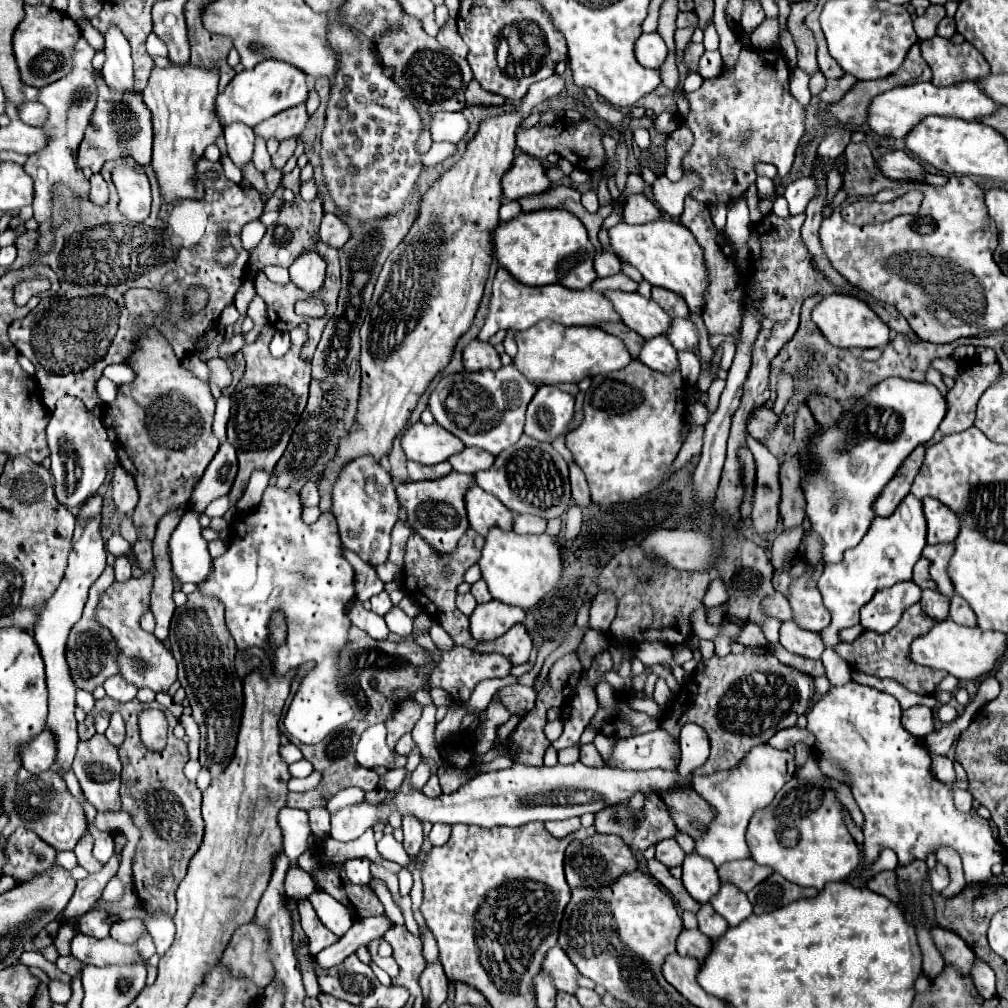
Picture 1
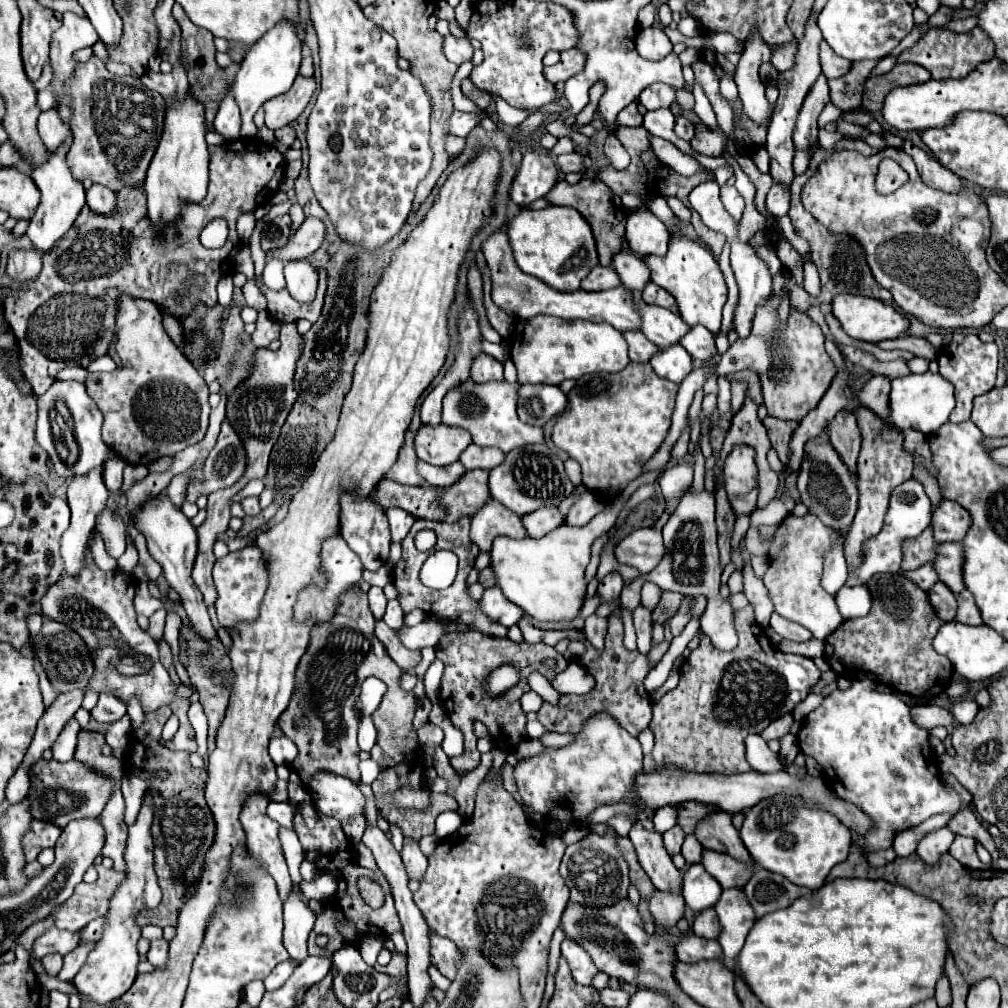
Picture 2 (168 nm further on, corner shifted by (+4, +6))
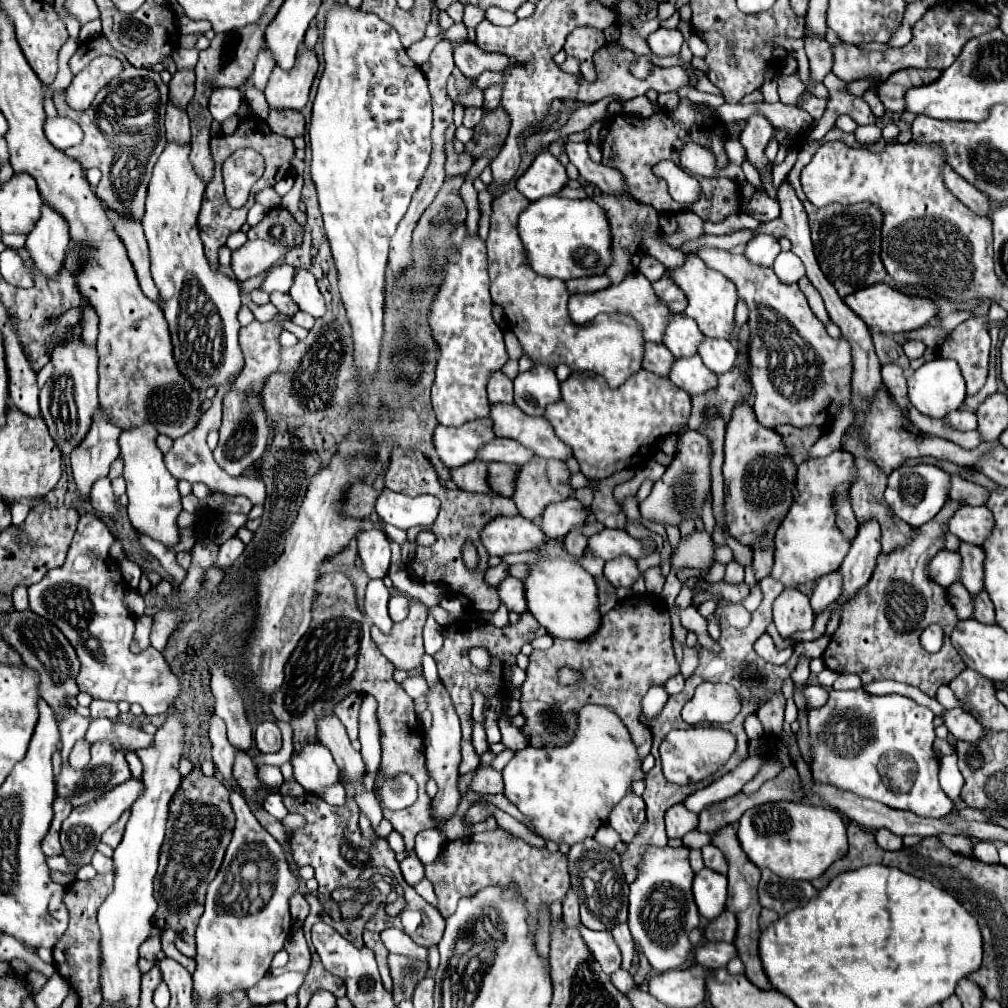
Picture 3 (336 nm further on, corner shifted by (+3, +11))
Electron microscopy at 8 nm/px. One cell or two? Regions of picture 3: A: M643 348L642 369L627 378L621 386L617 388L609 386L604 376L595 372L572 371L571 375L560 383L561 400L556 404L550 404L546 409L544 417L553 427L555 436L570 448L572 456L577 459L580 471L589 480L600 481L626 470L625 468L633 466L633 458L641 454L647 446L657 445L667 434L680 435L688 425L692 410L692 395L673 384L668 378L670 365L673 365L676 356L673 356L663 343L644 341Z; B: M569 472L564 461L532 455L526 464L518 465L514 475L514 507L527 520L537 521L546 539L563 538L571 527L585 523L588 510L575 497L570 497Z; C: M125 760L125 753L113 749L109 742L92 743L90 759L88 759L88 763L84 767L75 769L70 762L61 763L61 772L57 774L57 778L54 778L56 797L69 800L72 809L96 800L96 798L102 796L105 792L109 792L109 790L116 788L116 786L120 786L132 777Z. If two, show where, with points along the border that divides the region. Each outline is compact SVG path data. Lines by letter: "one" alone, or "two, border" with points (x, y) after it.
A: two, border (642, 369), (648, 369), (667, 376)
B: two, border (569, 497), (549, 503), (542, 510), (538, 520)
C: one

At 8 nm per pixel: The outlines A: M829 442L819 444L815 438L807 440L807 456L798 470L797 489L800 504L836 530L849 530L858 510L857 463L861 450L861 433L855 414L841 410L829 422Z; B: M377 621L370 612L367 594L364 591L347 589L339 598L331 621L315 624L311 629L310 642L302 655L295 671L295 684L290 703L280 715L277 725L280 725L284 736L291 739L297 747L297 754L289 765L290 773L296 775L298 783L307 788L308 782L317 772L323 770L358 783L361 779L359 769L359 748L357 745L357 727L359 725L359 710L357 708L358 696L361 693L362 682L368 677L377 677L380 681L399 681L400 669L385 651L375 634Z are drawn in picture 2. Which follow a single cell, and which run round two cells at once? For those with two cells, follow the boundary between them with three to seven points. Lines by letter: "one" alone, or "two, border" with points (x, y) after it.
A: two, border (829, 441), (836, 454), (856, 480)
B: one

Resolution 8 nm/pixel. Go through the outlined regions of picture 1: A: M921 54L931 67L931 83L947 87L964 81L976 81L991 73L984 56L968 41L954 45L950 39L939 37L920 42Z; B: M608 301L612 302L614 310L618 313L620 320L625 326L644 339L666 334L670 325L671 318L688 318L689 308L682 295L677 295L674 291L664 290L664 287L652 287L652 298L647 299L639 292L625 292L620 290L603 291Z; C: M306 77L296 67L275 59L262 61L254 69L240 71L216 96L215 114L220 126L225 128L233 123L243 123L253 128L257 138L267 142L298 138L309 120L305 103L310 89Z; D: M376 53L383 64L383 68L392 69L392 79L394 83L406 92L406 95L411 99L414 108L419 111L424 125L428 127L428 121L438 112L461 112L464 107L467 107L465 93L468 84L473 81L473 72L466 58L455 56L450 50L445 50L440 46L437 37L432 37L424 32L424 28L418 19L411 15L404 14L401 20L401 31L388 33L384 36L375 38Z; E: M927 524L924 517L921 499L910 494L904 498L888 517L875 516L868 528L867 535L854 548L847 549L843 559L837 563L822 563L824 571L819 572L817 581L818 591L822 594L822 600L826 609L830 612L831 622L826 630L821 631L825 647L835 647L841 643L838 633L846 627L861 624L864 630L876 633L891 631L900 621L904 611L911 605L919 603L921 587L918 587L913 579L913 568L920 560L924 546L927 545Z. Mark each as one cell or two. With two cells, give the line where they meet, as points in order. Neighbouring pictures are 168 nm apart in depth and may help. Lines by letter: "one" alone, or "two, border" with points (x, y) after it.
A: one
B: two, border (651, 299), (661, 307), (671, 317)
C: two, border (304, 104), (281, 110), (256, 124), (253, 128)
D: one
E: two, border (911, 581), (896, 582), (888, 588), (879, 590), (860, 610), (861, 623)

